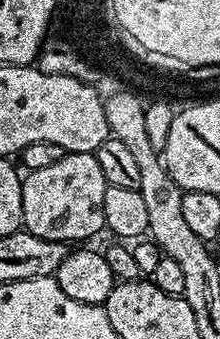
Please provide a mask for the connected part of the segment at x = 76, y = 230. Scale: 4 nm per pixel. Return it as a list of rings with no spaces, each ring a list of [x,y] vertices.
[[[77,151],[65,153],[54,165],[46,169],[27,172],[22,179],[22,213],[24,214],[23,230],[46,241],[80,245],[83,239],[92,239],[99,231],[105,230],[104,202],[106,189],[109,187],[106,177],[102,173],[102,165],[98,165],[95,153]]]

